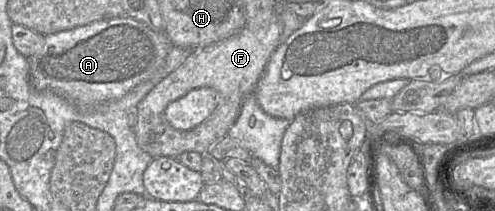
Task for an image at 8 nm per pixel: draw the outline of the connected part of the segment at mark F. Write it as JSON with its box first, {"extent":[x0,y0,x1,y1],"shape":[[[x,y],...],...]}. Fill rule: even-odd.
{"extent":[134,18,280,158],"shape":[[[277,18],[262,29],[252,30],[246,26],[228,39],[191,49],[190,55],[136,106],[137,122],[134,132],[141,149],[153,158],[177,158],[184,152],[206,155],[210,145],[227,136],[237,120],[244,100],[253,94],[271,55],[279,45],[280,33]],[[202,87],[209,87],[217,92],[219,103],[216,110],[207,120],[191,130],[172,128],[164,117],[167,106],[189,91]]]}

